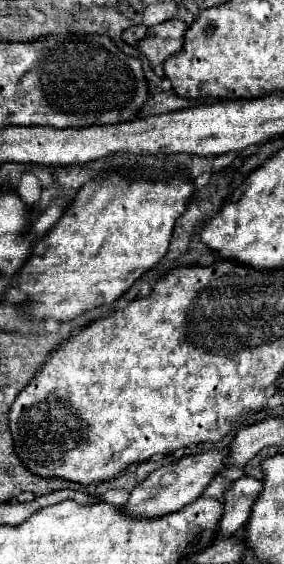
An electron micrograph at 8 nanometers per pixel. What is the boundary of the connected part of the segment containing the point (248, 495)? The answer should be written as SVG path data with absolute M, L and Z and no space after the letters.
M240 477L230 483L230 487L224 491L224 515L220 519L216 537L224 539L230 537L234 531L242 529L248 521L252 503L262 491L262 483L254 477Z

